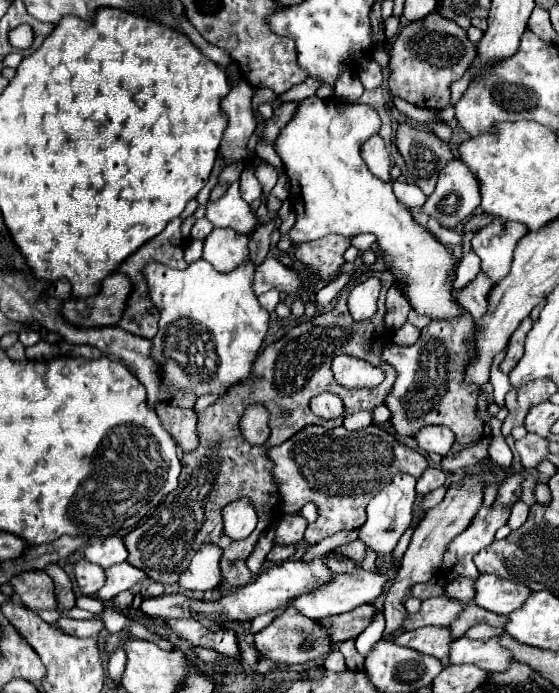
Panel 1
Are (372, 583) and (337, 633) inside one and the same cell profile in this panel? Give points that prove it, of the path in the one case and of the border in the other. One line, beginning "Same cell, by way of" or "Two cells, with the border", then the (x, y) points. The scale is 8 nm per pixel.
Two cells, with the border (318, 621), (320, 618), (325, 618), (326, 616), (336, 616), (336, 614), (351, 612), (354, 608), (363, 606), (364, 604), (371, 604)

